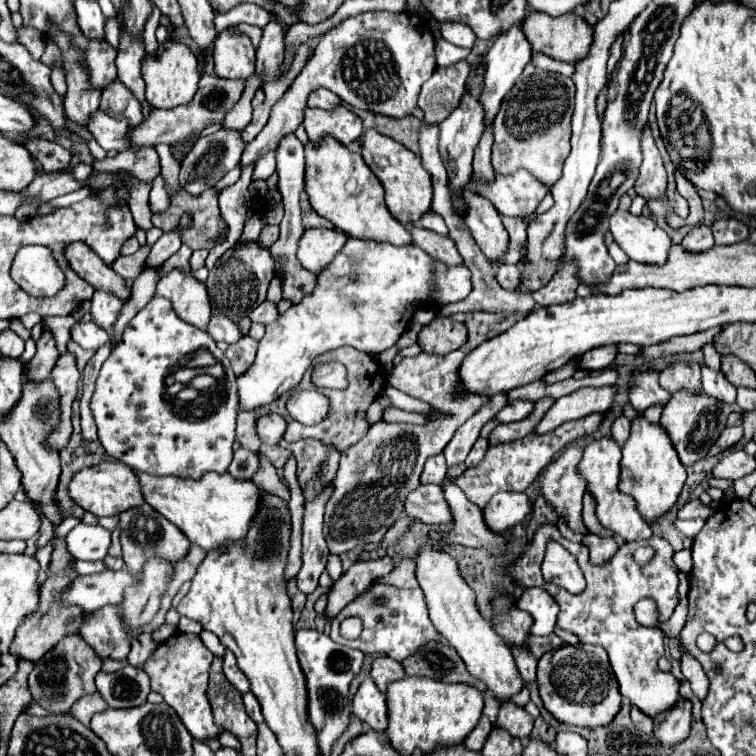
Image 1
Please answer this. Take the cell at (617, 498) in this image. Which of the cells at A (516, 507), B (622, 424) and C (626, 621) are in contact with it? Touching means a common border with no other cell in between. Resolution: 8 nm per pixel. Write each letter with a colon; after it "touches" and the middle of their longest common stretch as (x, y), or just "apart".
A: apart
B: touches (615, 440)
C: touches (639, 538)

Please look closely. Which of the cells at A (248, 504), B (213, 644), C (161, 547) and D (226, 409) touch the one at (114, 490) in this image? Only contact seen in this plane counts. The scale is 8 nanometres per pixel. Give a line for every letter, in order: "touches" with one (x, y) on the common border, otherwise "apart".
A: touches (139, 487)
B: apart
C: touches (130, 507)
D: touches (123, 462)

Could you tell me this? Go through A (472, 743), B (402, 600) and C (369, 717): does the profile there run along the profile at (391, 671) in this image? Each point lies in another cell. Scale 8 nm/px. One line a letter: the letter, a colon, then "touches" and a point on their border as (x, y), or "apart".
A: apart
B: touches (392, 658)
C: touches (377, 686)

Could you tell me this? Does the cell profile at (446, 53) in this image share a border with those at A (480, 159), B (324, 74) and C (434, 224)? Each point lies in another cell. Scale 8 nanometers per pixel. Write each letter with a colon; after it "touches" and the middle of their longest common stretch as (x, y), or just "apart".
A: apart
B: touches (434, 54)
C: apart

